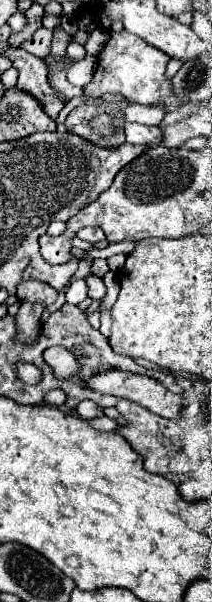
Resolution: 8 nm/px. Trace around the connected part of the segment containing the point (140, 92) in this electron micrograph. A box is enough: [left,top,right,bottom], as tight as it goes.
[85,31,187,113]

